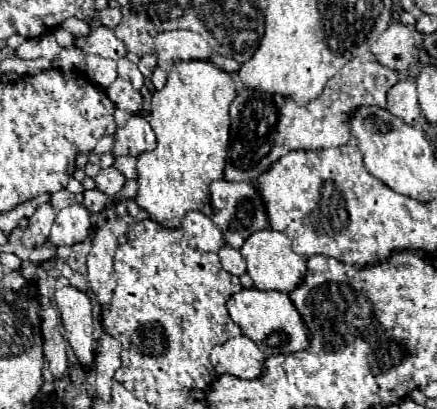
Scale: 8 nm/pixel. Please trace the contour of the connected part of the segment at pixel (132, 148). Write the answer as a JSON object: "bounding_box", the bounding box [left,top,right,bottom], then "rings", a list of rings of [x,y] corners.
{"bounding_box":[115,114,157,156],"rings":[[[133,114],[125,126],[117,128],[115,132],[115,156],[121,156],[121,154],[131,154],[131,156],[137,156],[141,152],[147,152],[147,150],[153,150],[157,146],[157,140],[155,140],[155,134],[149,126],[149,122],[145,120],[143,114]]]}

